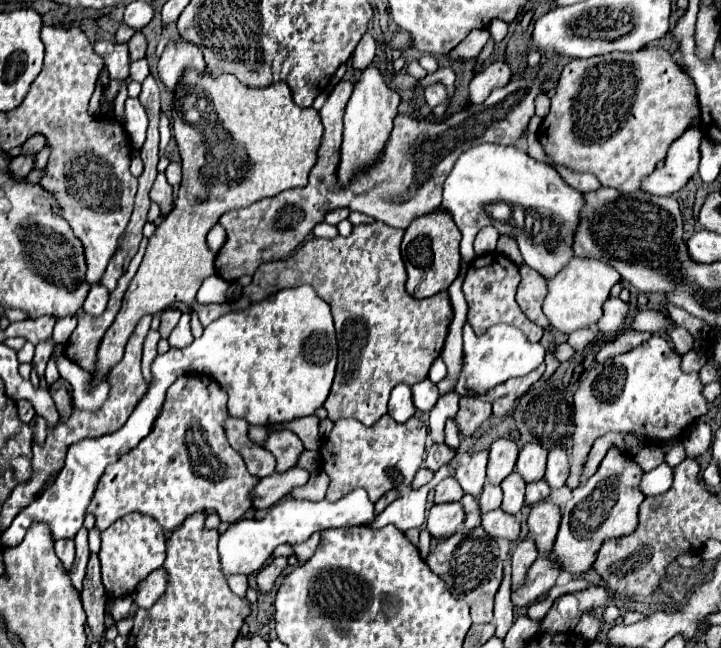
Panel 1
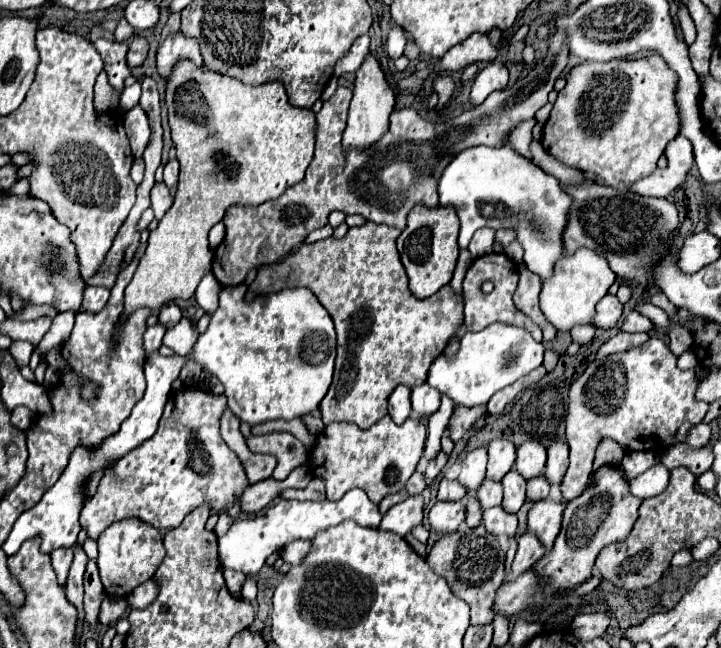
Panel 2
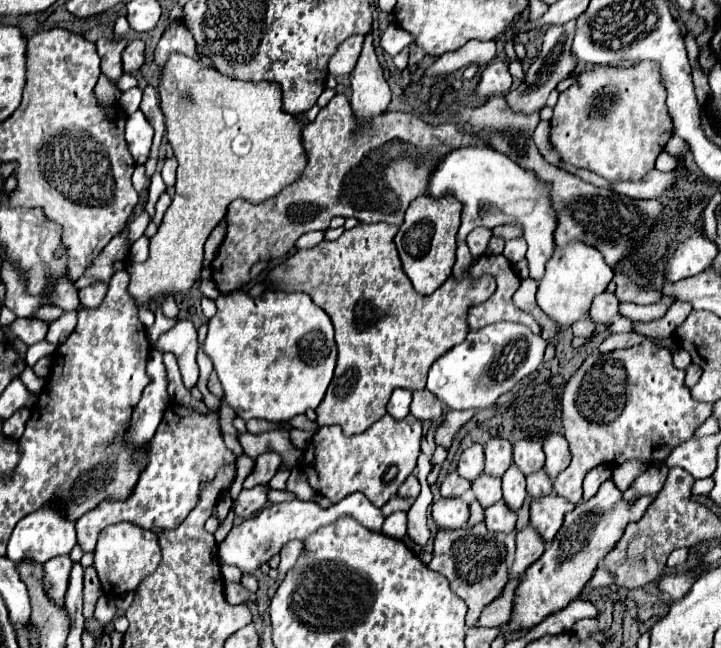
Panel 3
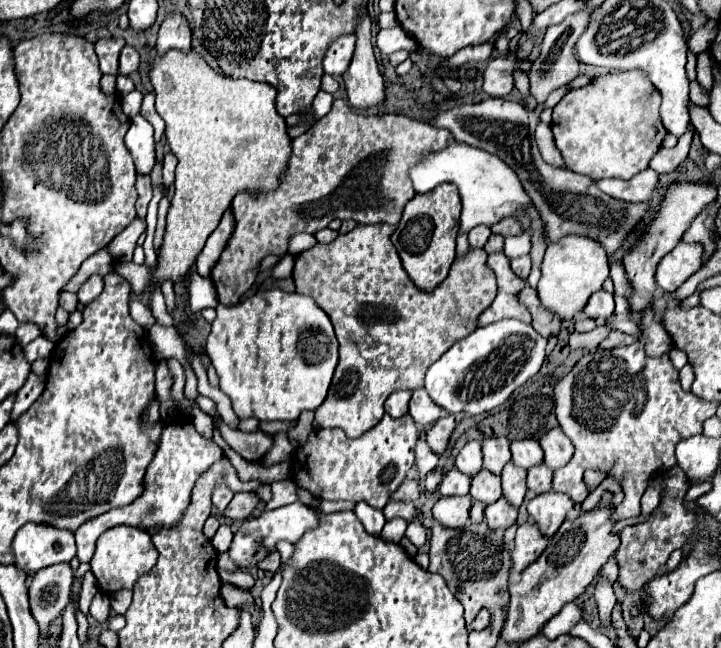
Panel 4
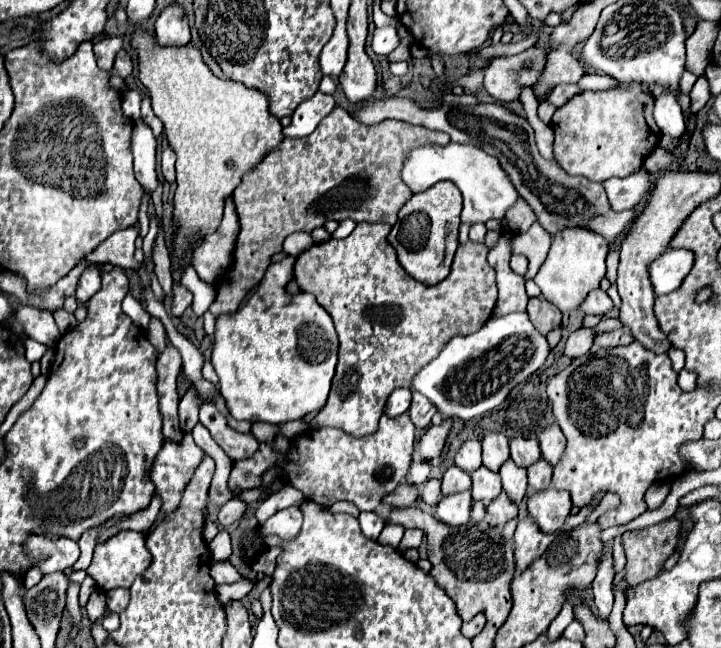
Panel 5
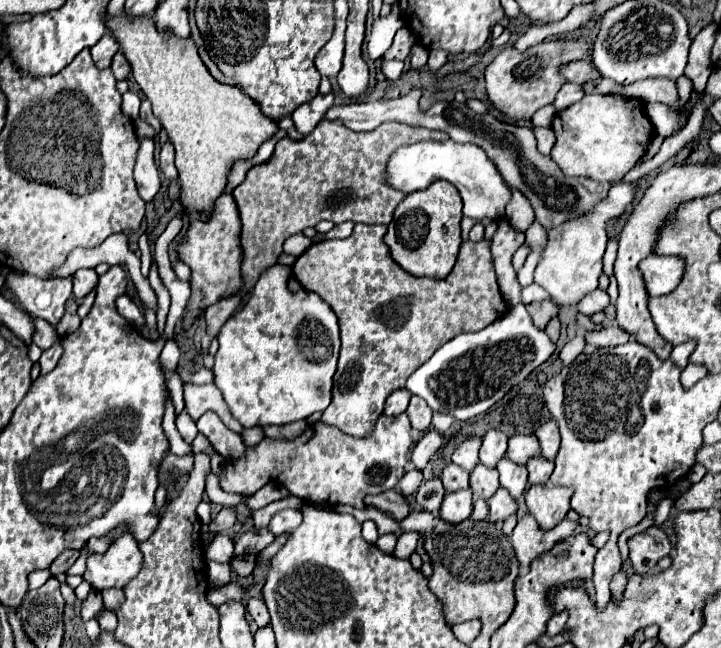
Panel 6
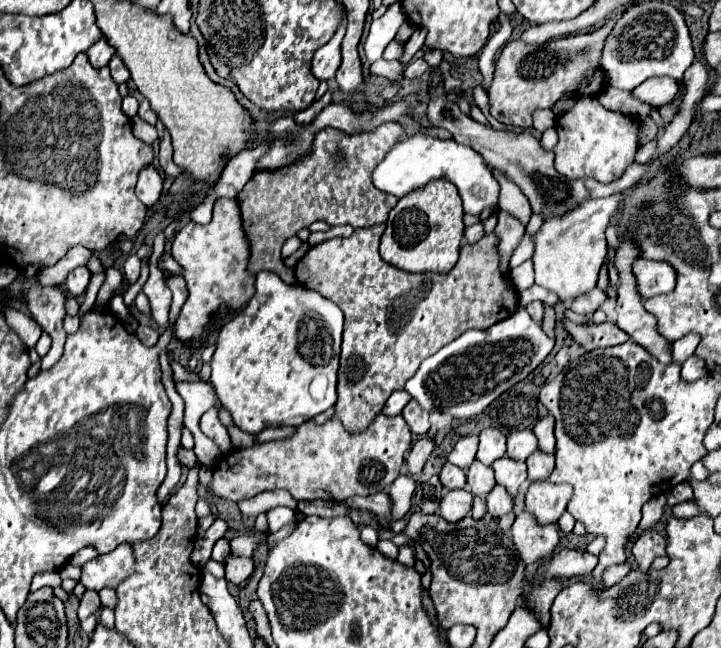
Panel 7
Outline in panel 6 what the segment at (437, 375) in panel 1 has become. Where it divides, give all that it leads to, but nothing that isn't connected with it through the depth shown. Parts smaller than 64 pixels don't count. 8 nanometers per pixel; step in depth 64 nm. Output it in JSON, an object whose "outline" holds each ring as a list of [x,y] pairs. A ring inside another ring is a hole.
{"outline":[[[518,304],[484,330],[454,336],[408,378],[406,388],[424,398],[434,412],[468,420],[488,412],[514,384],[546,362],[554,348],[546,332],[538,330],[526,308]]]}

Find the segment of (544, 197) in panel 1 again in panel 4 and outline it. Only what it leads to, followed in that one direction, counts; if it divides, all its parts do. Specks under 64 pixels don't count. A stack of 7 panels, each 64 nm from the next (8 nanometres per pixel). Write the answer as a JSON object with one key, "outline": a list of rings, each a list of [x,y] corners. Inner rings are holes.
{"outline":[[[454,144],[452,148],[446,148],[444,152],[436,152],[436,154],[428,154],[420,160],[420,164],[416,164],[410,172],[412,182],[416,192],[430,192],[436,186],[448,182],[454,184],[460,190],[460,198],[464,200],[462,206],[462,222],[460,222],[460,234],[468,234],[474,226],[486,224],[492,226],[496,222],[500,222],[502,218],[516,218],[518,214],[524,214],[530,220],[530,228],[528,232],[532,234],[532,250],[530,250],[530,258],[532,258],[532,272],[528,276],[528,282],[532,288],[536,288],[538,280],[540,280],[540,264],[544,258],[544,252],[548,248],[548,238],[546,238],[546,226],[544,220],[538,212],[538,208],[532,204],[528,192],[524,190],[520,178],[516,176],[516,172],[504,164],[504,160],[500,160],[498,156],[482,150],[482,148],[474,148],[470,144]]]}

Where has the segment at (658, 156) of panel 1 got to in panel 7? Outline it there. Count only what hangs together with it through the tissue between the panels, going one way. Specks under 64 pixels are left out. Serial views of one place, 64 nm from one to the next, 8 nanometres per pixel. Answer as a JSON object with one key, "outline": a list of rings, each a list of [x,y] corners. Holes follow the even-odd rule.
{"outline":[[[582,96],[556,120],[558,144],[554,146],[556,170],[566,178],[594,178],[612,182],[634,164],[640,148],[640,120],[636,116],[604,108],[596,96]]]}

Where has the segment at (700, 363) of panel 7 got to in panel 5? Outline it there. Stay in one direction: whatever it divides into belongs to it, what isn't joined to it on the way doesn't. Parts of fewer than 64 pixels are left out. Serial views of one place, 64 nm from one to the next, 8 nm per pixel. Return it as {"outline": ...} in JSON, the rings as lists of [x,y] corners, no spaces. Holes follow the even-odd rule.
{"outline":[[[682,368],[682,370],[680,370],[680,388],[682,388],[682,390],[692,390],[692,388],[696,388],[696,374],[690,372],[690,370],[686,370],[686,368]]]}

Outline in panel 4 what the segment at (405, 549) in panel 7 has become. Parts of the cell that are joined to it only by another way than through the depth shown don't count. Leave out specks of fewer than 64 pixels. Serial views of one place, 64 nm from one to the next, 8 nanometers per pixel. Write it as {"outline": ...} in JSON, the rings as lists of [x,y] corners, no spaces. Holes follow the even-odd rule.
{"outline":[[[416,518],[412,522],[408,522],[408,528],[406,528],[406,536],[408,540],[414,544],[414,546],[422,546],[426,542],[426,526],[420,522],[422,518]]]}

